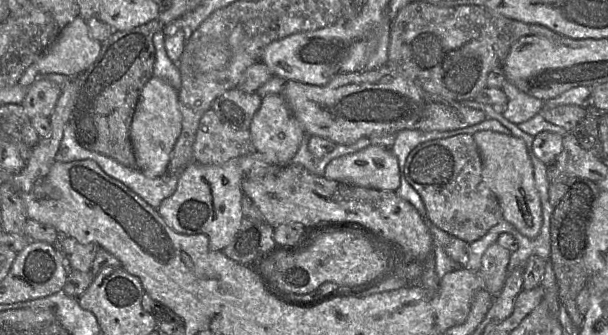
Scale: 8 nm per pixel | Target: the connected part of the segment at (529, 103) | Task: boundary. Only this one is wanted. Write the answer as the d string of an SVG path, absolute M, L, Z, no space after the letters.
M508 81L503 84L501 89L507 96L503 116L516 125L528 121L543 107L544 101L520 91Z

